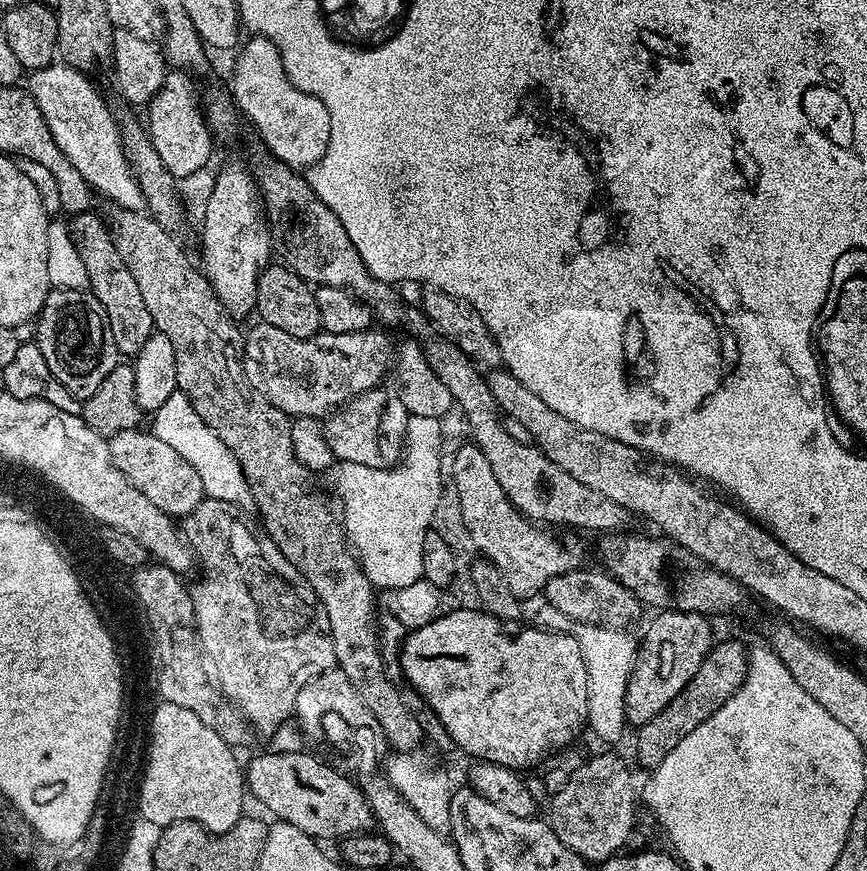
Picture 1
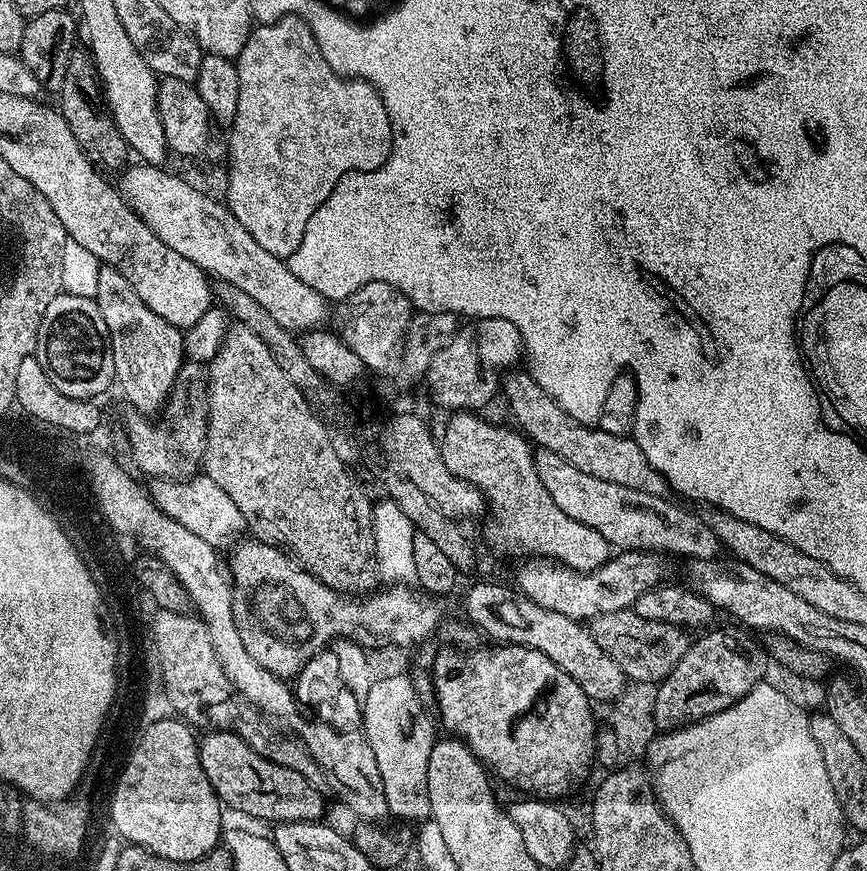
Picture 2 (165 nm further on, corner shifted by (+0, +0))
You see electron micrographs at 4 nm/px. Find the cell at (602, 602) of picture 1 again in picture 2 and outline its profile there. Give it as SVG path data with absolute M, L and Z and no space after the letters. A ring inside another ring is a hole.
M623 608L610 614L601 614L590 621L594 642L618 662L629 681L659 684L667 678L670 670L678 666L682 654L686 654L690 636L678 624L667 624L665 620L654 620L651 615L641 614L632 608Z

